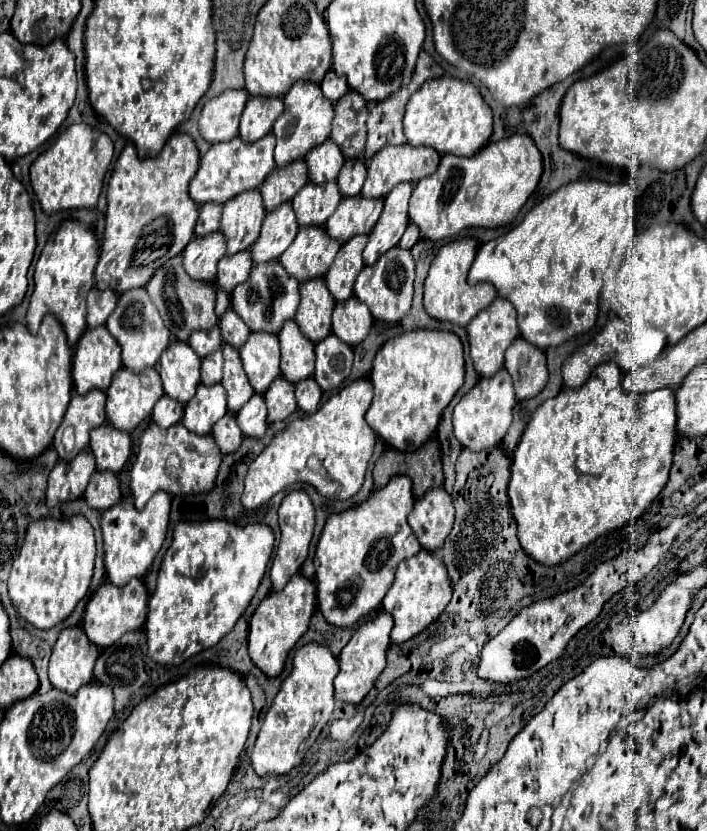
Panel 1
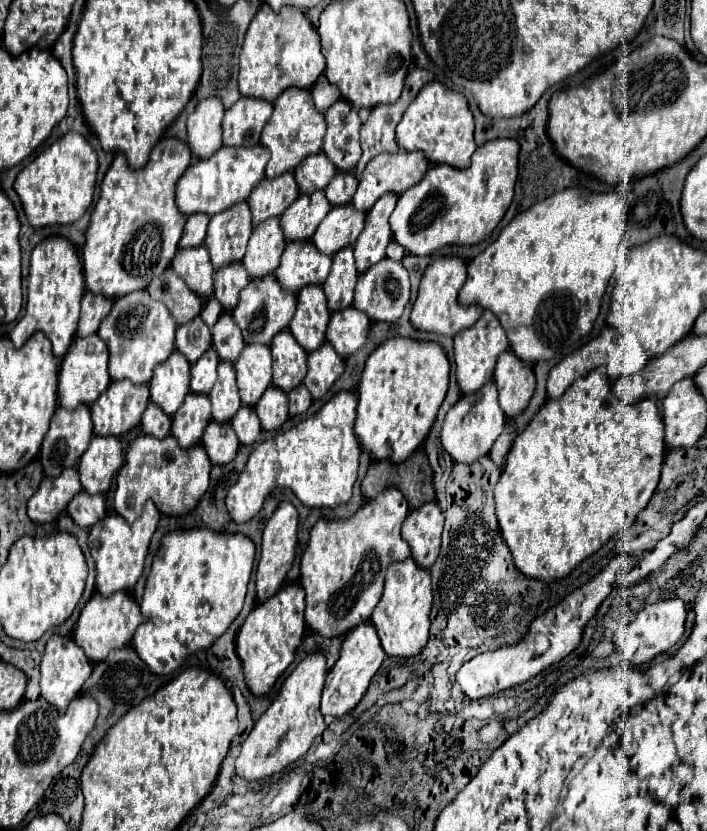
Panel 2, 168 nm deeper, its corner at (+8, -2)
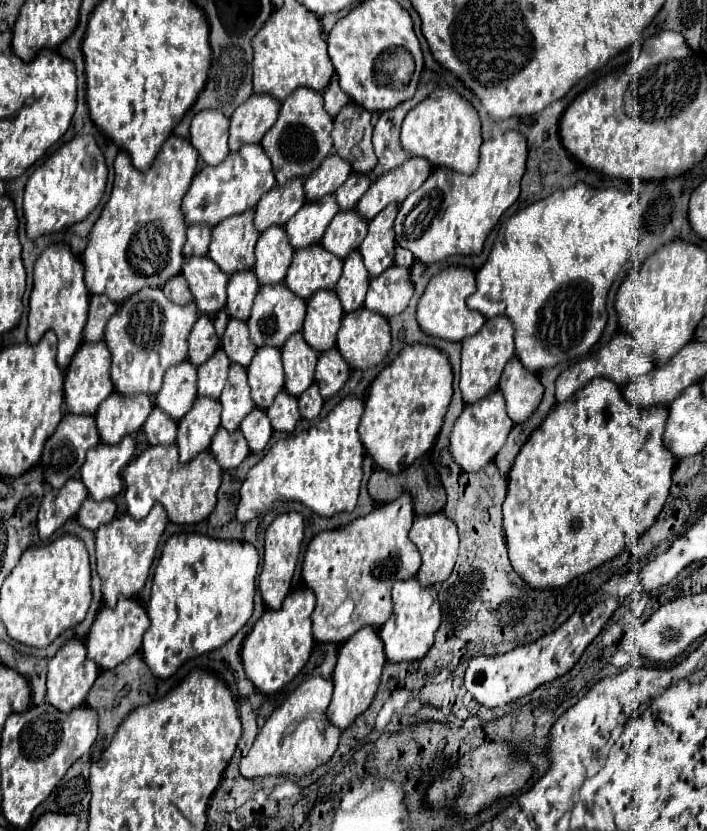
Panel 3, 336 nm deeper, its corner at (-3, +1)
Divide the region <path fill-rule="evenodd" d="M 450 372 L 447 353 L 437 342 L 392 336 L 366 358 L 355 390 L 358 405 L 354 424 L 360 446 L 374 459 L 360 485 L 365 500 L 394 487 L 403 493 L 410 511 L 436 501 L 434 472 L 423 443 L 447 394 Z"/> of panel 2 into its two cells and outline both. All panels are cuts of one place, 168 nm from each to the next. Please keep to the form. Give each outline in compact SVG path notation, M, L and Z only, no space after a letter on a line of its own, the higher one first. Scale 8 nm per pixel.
M392 336L373 349L372 354L366 358L358 388L355 390L358 394L358 405L354 429L362 449L369 452L373 459L400 464L415 449L423 446L447 394L450 372L451 364L447 353L437 342Z
M423 446L418 447L412 452L409 458L405 459L400 464L388 462L385 460L377 460L371 462L371 466L368 468L368 472L361 482L361 492L365 500L376 498L382 490L386 490L389 487L394 487L403 493L403 496L408 502L410 511L421 507L423 504L436 501L436 494L433 487L434 472L431 469L427 454L425 453Z

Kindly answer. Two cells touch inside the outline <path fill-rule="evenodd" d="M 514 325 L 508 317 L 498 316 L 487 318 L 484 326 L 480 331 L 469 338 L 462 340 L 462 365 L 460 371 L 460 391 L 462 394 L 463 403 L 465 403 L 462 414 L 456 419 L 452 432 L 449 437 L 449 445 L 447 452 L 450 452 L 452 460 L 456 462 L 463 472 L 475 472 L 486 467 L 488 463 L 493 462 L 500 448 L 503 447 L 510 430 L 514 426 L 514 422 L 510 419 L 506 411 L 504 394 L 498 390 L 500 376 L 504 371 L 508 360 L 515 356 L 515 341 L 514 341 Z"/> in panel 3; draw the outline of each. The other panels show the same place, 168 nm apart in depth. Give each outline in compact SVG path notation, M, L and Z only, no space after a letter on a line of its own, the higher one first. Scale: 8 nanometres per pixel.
M508 317L487 318L480 331L462 340L462 365L460 371L460 391L463 403L471 405L498 388L500 376L508 360L515 356L514 325Z
M498 388L471 405L465 404L462 414L456 419L449 437L447 452L463 472L475 472L493 462L503 447L514 422L506 411L504 394Z

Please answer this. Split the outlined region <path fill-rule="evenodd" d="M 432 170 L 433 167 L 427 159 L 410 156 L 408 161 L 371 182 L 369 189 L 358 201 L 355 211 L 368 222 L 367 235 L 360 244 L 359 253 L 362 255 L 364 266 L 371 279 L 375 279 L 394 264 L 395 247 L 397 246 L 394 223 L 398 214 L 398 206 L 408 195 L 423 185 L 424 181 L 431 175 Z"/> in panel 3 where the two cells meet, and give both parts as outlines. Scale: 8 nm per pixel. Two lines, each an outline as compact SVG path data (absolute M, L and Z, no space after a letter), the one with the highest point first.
M410 156L408 161L371 182L369 189L358 201L355 211L366 222L370 222L388 205L400 206L400 203L408 195L411 195L423 185L424 181L431 175L432 170L433 167L427 159Z
M390 204L368 222L367 235L359 247L359 253L368 276L375 279L394 264L396 238L394 223L398 205Z

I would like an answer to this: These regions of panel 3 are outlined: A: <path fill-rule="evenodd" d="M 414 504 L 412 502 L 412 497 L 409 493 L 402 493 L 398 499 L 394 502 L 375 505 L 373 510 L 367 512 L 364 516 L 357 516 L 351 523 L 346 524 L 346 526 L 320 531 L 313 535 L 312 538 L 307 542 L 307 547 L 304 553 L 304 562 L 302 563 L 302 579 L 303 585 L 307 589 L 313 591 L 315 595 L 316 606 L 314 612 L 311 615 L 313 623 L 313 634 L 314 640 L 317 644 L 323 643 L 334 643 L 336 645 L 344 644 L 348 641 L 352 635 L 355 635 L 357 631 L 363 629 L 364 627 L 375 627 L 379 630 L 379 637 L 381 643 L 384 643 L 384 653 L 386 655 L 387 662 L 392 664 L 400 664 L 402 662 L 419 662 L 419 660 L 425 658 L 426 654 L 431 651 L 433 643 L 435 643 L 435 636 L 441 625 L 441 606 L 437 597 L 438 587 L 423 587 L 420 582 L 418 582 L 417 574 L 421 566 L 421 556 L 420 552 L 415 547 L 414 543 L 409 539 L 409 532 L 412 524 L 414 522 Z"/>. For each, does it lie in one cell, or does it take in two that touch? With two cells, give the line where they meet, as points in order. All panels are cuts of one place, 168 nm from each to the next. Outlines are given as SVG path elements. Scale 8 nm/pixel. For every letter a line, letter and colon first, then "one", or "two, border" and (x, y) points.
A: two, border (416, 577), (398, 579), (393, 584), (390, 592), (391, 611), (389, 617), (379, 630)

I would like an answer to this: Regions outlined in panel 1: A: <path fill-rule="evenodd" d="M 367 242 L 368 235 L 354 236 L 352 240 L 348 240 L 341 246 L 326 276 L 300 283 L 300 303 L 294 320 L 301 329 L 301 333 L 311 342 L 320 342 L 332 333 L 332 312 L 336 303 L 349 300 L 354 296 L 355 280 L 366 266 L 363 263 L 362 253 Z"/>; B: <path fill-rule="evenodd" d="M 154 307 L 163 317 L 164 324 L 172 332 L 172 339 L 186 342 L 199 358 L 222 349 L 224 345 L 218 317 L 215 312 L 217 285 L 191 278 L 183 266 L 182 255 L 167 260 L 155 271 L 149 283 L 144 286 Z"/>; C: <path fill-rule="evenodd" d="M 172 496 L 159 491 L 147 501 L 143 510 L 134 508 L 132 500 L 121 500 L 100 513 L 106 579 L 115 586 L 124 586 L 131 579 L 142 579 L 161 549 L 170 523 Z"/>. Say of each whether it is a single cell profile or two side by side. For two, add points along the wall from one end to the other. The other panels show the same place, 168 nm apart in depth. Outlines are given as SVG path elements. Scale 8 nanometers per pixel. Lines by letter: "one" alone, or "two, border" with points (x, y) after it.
A: two, border (324, 277), (325, 287), (335, 303)
B: two, border (217, 325), (194, 330), (188, 336), (188, 342)
C: one

